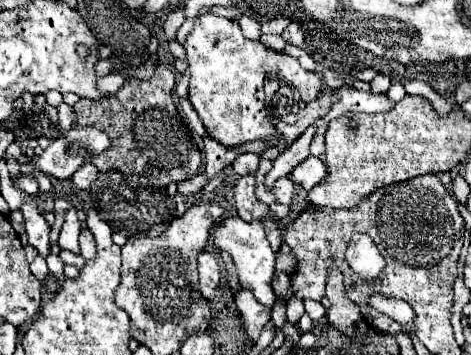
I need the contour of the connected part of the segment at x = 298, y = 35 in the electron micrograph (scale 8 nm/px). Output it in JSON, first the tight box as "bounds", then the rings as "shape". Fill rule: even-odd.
{"bounds":[282,21,305,45],"shape":[[[292,21],[290,27],[284,29],[282,37],[284,37],[286,43],[290,43],[290,45],[302,45],[302,41],[305,40],[305,35],[302,33],[302,27],[295,21]]]}

